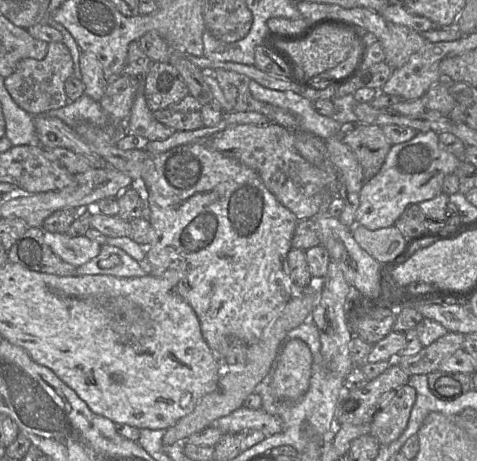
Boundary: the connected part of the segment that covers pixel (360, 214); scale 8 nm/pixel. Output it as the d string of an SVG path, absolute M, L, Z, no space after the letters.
M434 131L419 132L410 141L392 145L380 171L365 181L360 190L356 225L369 230L394 226L408 205L439 195L445 176L454 173L460 162L461 159L441 148Z

